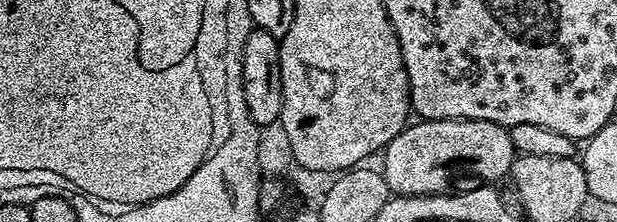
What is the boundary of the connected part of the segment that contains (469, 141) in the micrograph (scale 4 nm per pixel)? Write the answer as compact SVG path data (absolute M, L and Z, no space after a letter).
M419 119L402 129L382 150L381 172L392 194L433 197L446 194L458 173L480 177L478 180L483 183L499 183L495 181L502 177L504 180L510 174L516 156L511 131L506 125L481 119Z

